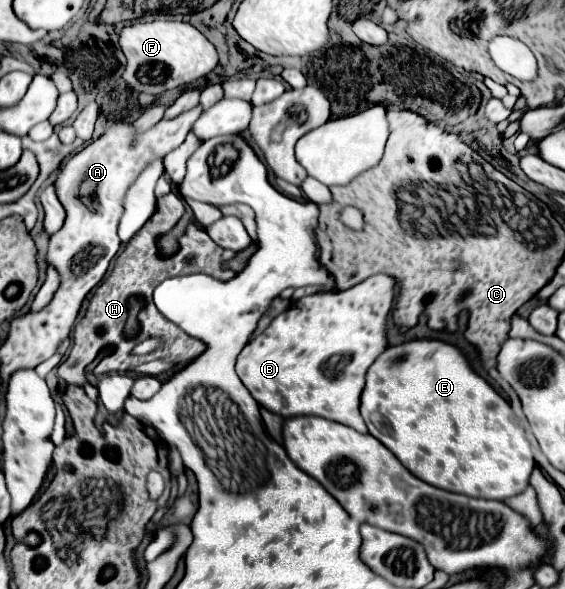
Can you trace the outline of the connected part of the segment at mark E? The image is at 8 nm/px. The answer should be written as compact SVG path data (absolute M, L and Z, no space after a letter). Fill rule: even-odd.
M422 339L388 347L366 373L360 411L370 435L382 441L414 477L438 489L504 501L528 487L534 457L524 429L518 425L510 405L470 369L468 361L454 345ZM374 415L384 419L384 427L374 423Z

